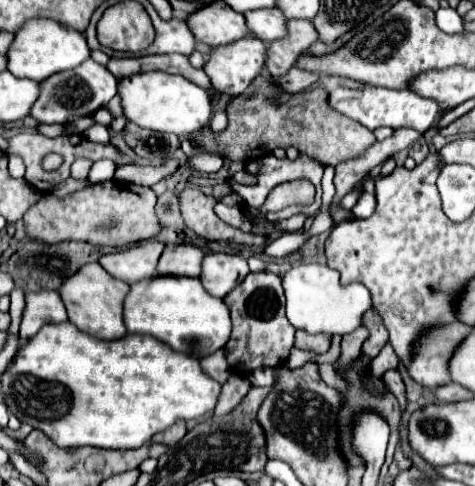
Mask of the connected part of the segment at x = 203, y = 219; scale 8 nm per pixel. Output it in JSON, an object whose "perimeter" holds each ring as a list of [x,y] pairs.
{"perimeter":[[[197,187],[185,189],[179,195],[179,199],[181,199],[181,213],[183,213],[187,227],[207,241],[233,241],[233,243],[243,243],[243,245],[265,245],[267,243],[265,237],[243,233],[223,223],[213,211],[215,199],[201,193]]]}

